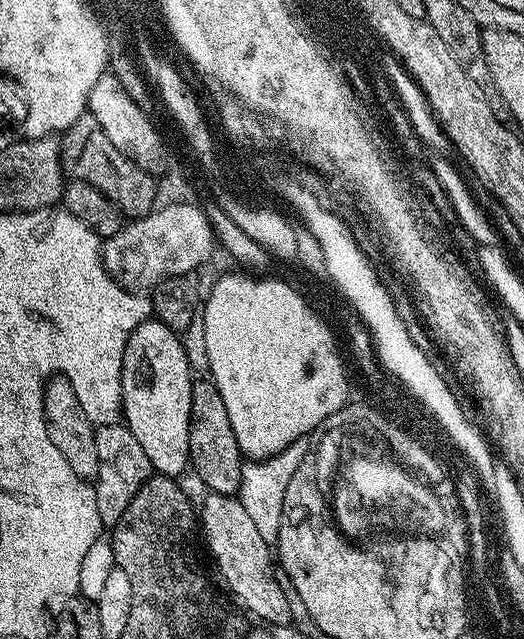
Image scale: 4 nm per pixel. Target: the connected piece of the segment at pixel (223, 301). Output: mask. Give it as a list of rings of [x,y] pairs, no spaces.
[[[229,273],[221,277],[213,285],[213,290],[208,290],[203,301],[203,321],[205,317],[205,357],[209,360],[208,376],[215,383],[219,395],[223,395],[223,404],[227,407],[227,415],[231,418],[231,427],[235,430],[235,439],[239,443],[242,454],[254,461],[263,461],[267,457],[279,455],[295,439],[312,434],[312,429],[317,429],[328,417],[338,416],[342,412],[341,400],[348,394],[345,391],[345,381],[341,377],[341,365],[337,365],[337,353],[333,353],[333,341],[329,341],[329,333],[321,329],[317,317],[309,313],[309,309],[302,305],[304,296],[296,293],[285,281],[276,281],[273,277],[261,277],[265,275],[249,275],[244,277],[241,273]]]

